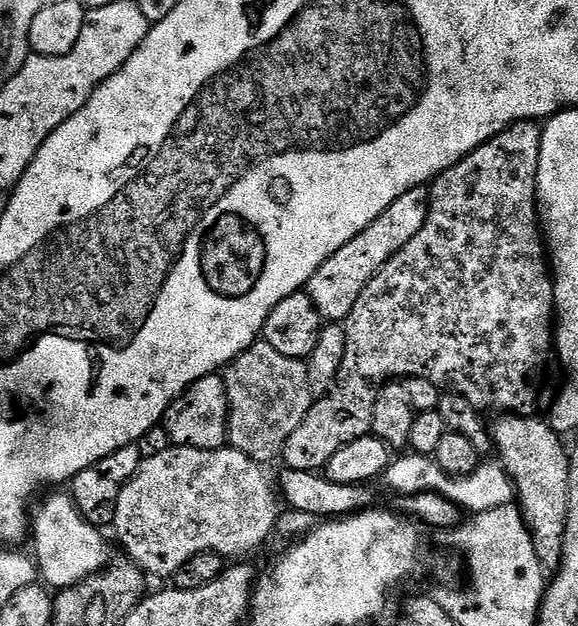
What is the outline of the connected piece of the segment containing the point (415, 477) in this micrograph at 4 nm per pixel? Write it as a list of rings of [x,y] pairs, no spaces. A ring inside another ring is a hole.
[[[405,452],[402,458],[394,457],[383,475],[384,489],[416,490],[416,492],[435,492],[447,496],[455,504],[459,504],[464,511],[484,512],[491,508],[510,505],[515,498],[513,479],[506,473],[504,466],[497,460],[485,460],[480,463],[473,474],[454,477],[446,474],[437,463],[437,459],[428,454]],[[494,461],[494,462],[493,462]]]

